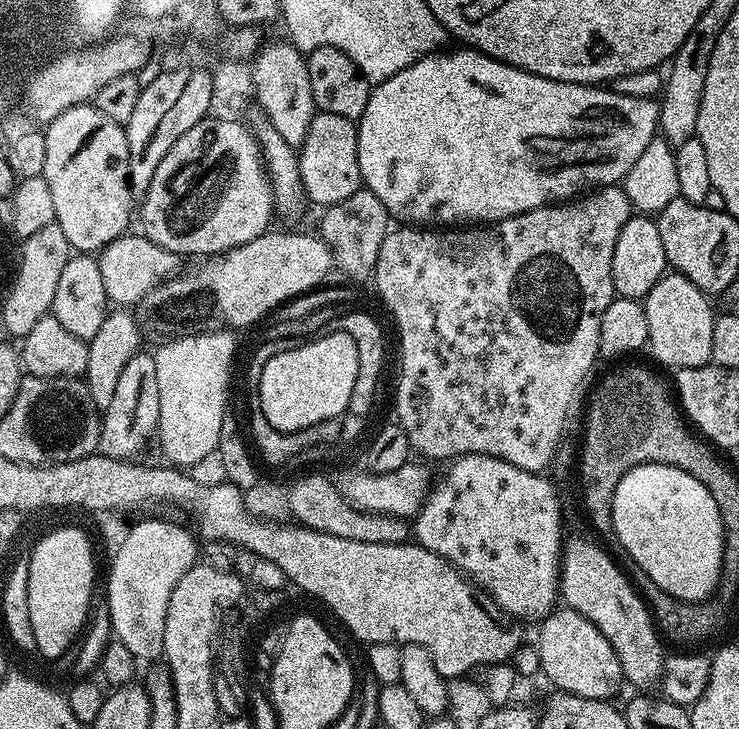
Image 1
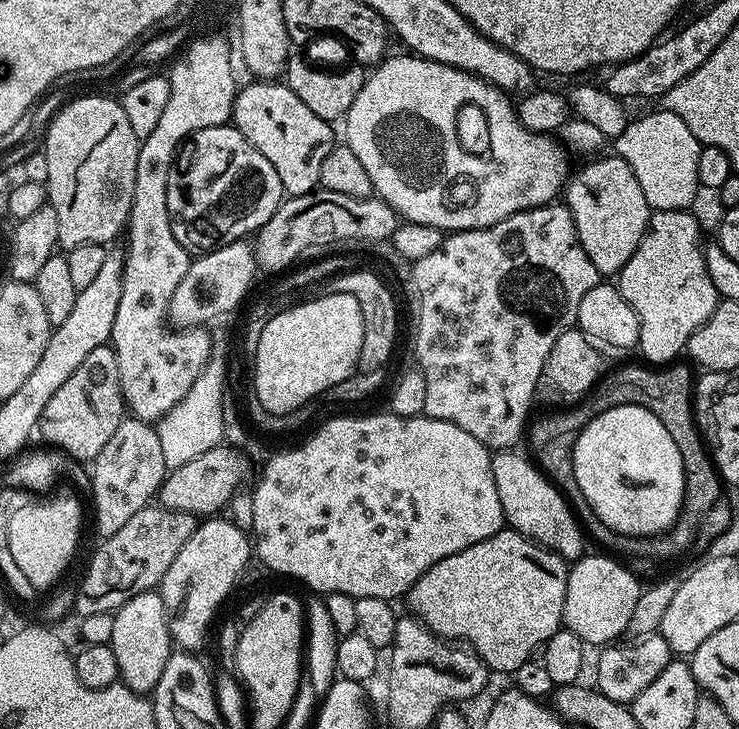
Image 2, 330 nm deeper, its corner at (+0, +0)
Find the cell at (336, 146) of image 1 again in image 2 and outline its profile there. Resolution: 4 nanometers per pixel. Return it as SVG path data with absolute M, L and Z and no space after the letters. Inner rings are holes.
M245 83L236 93L231 123L259 150L262 158L266 158L266 162L274 166L274 171L277 172L288 196L304 196L308 192L317 191L322 174L322 162L325 161L326 154L330 154L330 150L337 147L338 140L332 133L333 125L327 120L318 118L314 110L307 108L306 102L302 102L302 98L298 98L298 94L294 94L294 90L290 90L287 83Z

